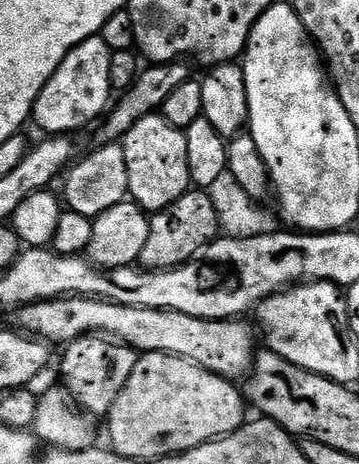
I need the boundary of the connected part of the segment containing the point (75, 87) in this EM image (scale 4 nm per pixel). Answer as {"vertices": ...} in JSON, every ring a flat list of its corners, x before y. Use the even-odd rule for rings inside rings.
{"vertices":[[99,35,89,37,75,46,67,59,59,63,55,75,51,75,43,91,39,91,39,99,33,108,32,124,37,124,45,135,73,135,76,129,91,124,93,120,96,122,111,105,109,93,114,92,111,83,112,54,113,50,103,43]]}

